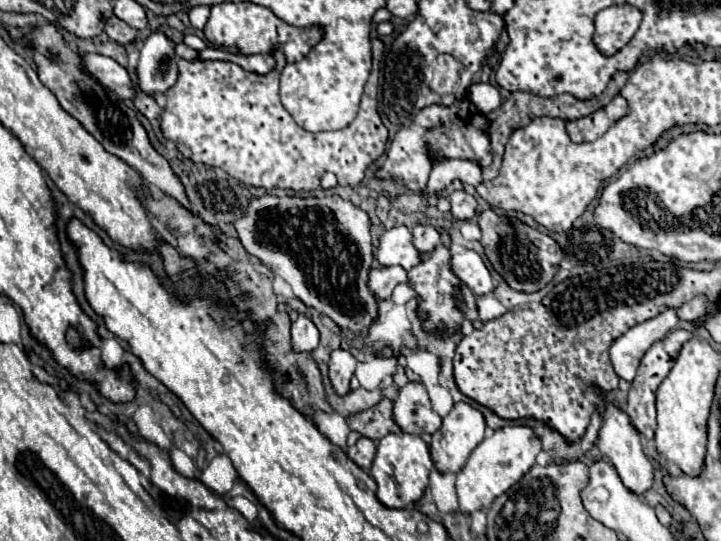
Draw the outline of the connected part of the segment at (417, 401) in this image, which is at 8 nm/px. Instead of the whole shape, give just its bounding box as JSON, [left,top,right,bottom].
[393,383,441,435]

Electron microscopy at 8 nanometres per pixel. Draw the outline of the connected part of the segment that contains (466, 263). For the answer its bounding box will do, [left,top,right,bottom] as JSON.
[451,251,493,295]

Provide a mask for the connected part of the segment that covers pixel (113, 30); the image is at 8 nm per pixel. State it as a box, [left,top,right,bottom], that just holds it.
[105,15,137,45]

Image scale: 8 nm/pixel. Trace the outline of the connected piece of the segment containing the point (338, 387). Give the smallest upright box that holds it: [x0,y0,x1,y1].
[329,349,357,395]

